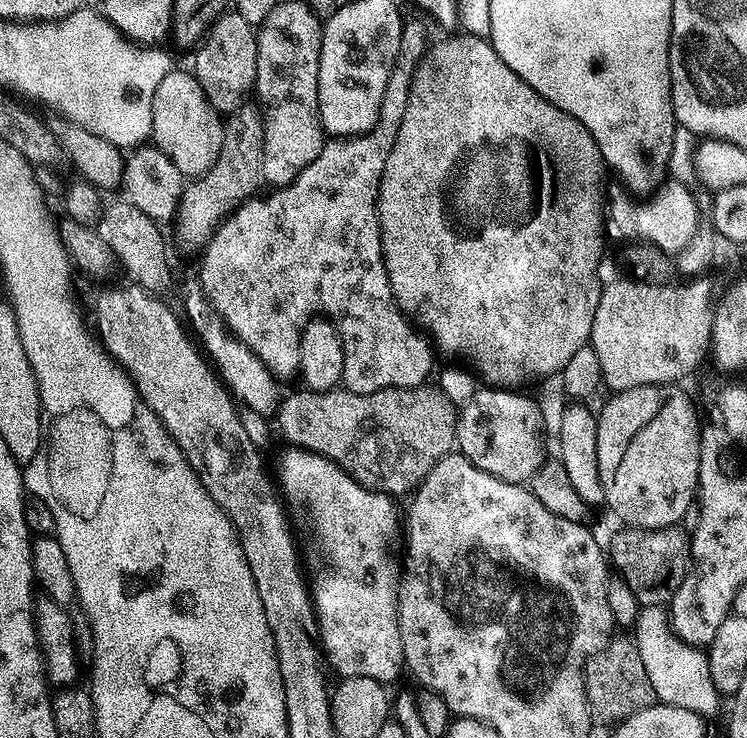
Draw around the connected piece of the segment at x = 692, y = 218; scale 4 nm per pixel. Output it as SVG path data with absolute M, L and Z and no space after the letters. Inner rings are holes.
M668 180L661 183L650 198L638 200L622 188L611 187L605 207L605 235L611 241L640 243L671 256L688 250L695 243L702 222L698 204L690 191L684 183Z

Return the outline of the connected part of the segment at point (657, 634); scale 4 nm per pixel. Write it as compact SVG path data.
M641 607L634 629L634 643L638 654L642 654L642 666L646 666L650 686L654 686L659 703L694 710L703 718L710 718L719 710L722 693L710 676L707 655L699 647L677 639L676 633L671 631L669 613L663 607Z

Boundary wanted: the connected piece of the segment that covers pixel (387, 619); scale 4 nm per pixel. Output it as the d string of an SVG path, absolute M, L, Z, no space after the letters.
M289 447L282 460L282 474L296 496L301 496L312 511L312 520L320 531L324 548L329 552L332 576L324 576L314 584L314 603L318 621L318 636L329 665L333 664L341 677L361 676L389 682L405 667L402 634L398 626L398 594L401 569L392 561L384 535L396 524L393 497L384 492L372 492L362 486L349 472L344 472L332 460L307 452L305 448Z

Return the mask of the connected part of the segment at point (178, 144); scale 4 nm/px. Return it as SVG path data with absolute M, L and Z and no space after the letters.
M174 68L162 78L161 85L154 92L151 139L155 147L163 150L186 178L204 175L217 161L224 137L223 121L221 113L206 98L205 91L191 71Z

